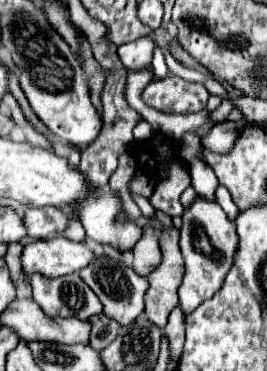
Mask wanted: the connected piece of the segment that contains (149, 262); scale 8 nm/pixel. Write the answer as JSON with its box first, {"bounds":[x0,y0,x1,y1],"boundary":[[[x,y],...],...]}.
{"bounds":[133,226,161,276],"boundary":[[[147,226],[145,230],[147,230],[147,234],[133,248],[133,256],[135,256],[133,268],[141,276],[149,276],[149,272],[155,270],[157,264],[161,262],[161,250],[157,244],[157,230],[151,226]]]}

